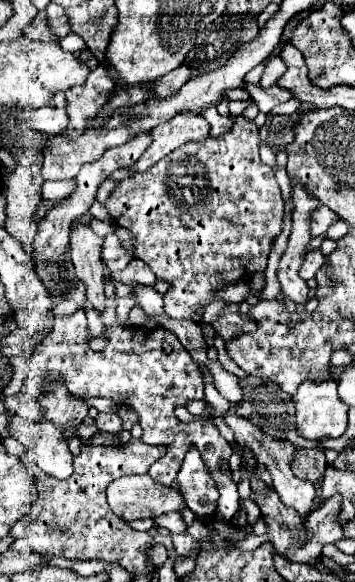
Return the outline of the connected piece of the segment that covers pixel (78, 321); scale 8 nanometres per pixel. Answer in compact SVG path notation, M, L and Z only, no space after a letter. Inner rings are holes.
M78 310L76 314L66 318L56 318L54 328L44 334L44 338L38 342L30 358L32 376L58 372L64 376L68 388L82 398L108 398L112 402L132 406L140 416L140 426L144 430L142 440L162 440L162 444L168 446L168 452L160 460L156 460L156 464L152 464L148 470L148 474L164 486L174 484L184 454L188 452L192 440L200 440L200 454L206 466L212 470L216 488L222 498L222 518L230 520L240 510L238 504L240 496L236 490L236 482L220 472L220 468L228 462L232 454L230 444L220 436L214 424L206 422L184 424L174 416L174 406L186 404L192 398L194 400L204 398L202 372L196 368L190 352L180 344L180 340L172 332L166 332L162 328L158 330L132 328L118 320L112 326L106 326L104 336L108 338L108 346L102 352L96 352L88 346L90 340L88 335L84 310Z

